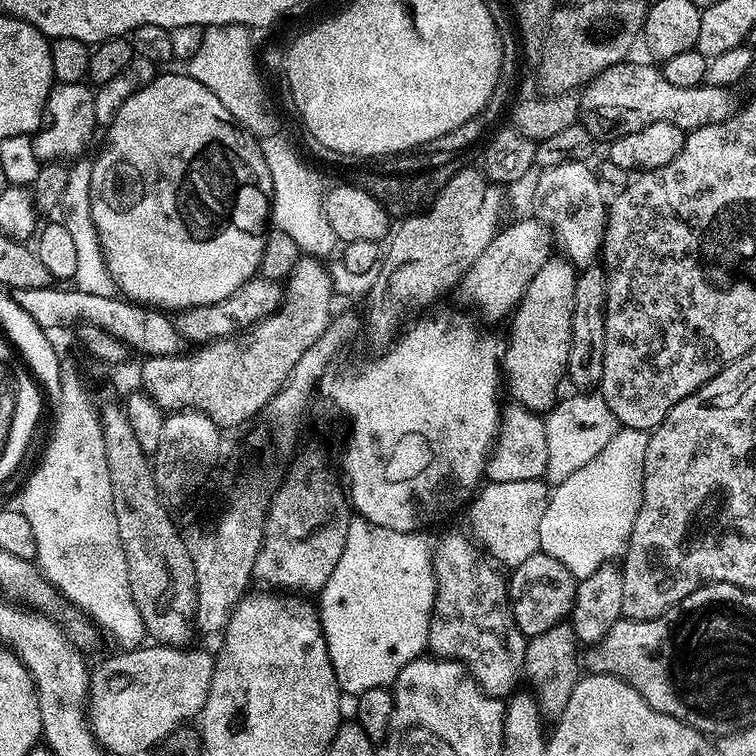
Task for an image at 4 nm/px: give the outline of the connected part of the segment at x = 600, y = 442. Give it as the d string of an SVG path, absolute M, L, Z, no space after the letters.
M572 394L557 399L551 412L543 417L546 430L546 470L543 479L555 486L566 482L574 470L582 470L614 438L618 425L610 406L598 394Z

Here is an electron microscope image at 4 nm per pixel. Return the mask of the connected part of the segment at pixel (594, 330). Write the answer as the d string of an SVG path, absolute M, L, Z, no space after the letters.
M600 266L583 269L576 277L574 286L574 314L570 326L570 358L568 359L567 383L573 384L576 390L599 389L602 378L602 358L606 358L606 290L608 289L608 277Z

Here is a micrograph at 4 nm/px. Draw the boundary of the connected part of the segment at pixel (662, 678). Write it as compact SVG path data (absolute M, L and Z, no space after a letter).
M667 615L657 616L655 620L629 620L621 618L596 644L583 653L582 664L589 673L598 676L617 676L638 694L654 710L670 714L679 720L687 719L683 713L684 704L673 695L672 690L672 637L673 621Z

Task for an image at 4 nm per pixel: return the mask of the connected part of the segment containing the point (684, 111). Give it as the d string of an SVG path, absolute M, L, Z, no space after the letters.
M632 63L611 64L606 71L599 72L589 84L585 84L579 93L579 123L597 141L625 136L654 122L670 122L685 130L704 128L707 124L728 120L737 111L738 103L732 97L732 88L719 88L707 82L702 82L697 88L674 86L666 82L659 67Z

